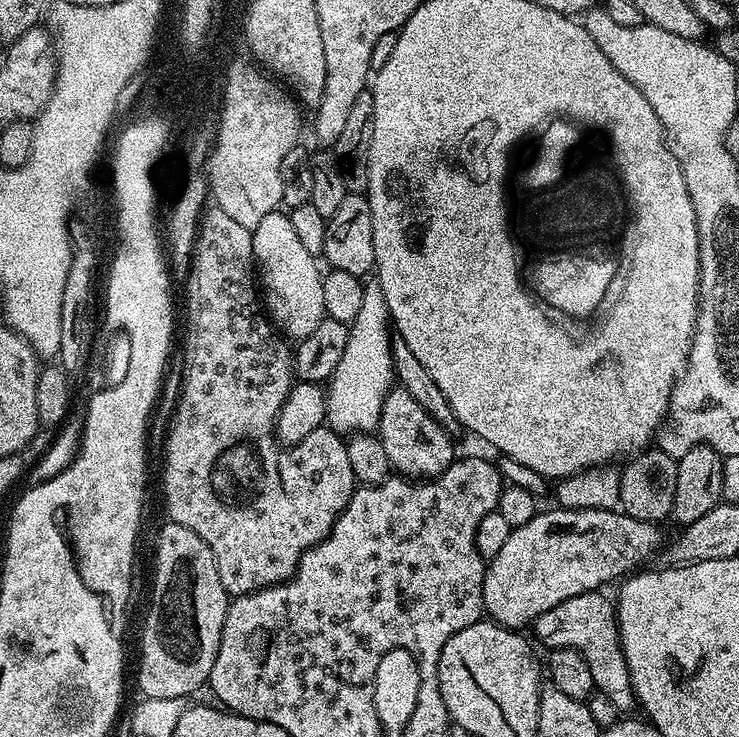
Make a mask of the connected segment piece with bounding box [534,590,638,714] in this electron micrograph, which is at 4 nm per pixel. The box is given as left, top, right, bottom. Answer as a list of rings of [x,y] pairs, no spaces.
[[[597,590],[578,594],[574,598],[566,598],[566,602],[558,602],[554,610],[546,610],[536,619],[534,631],[545,644],[545,649],[577,648],[586,658],[586,666],[590,666],[590,674],[594,674],[595,691],[606,694],[610,702],[614,702],[617,713],[628,714],[637,707],[636,691],[630,678],[630,670],[626,666],[626,654],[620,641],[620,624],[616,620],[616,610],[611,599],[604,597],[603,591]]]

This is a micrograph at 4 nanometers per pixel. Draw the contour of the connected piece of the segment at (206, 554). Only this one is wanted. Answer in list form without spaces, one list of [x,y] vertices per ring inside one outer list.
[[[164,522],[160,528],[160,533],[156,536],[156,577],[152,580],[152,605],[148,608],[148,617],[144,620],[144,633],[140,636],[140,673],[137,674],[136,680],[140,683],[140,696],[144,698],[158,698],[165,700],[166,698],[174,698],[183,701],[184,696],[188,696],[191,692],[202,689],[208,683],[208,675],[214,666],[214,658],[218,658],[218,646],[222,638],[222,626],[226,622],[226,610],[230,603],[228,591],[222,586],[222,578],[218,578],[218,566],[214,562],[214,554],[212,548],[206,546],[206,542],[202,542],[202,538],[198,538],[198,534],[194,534],[194,530],[190,530],[181,524]]]

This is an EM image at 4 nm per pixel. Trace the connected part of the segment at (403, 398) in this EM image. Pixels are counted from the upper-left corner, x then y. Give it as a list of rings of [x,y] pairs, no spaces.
[[[394,386],[383,402],[377,435],[386,451],[389,467],[412,480],[436,479],[456,459],[453,437],[410,395],[406,389]]]

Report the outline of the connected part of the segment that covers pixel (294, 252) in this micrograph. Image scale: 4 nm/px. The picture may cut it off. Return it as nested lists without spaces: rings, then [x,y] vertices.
[[[277,210],[266,214],[262,222],[252,229],[252,241],[254,242],[254,259],[256,259],[256,271],[258,273],[258,284],[262,289],[262,300],[266,305],[267,315],[273,325],[289,341],[299,342],[305,340],[318,326],[326,319],[324,307],[322,306],[322,268],[319,268],[317,257],[311,256],[302,246],[302,241],[298,239],[298,234],[294,231],[294,226],[290,223],[288,212]]]

